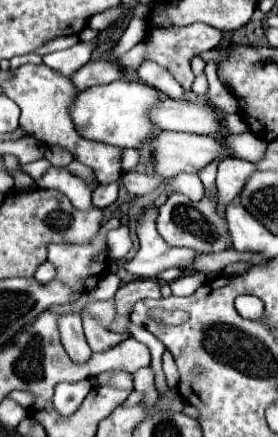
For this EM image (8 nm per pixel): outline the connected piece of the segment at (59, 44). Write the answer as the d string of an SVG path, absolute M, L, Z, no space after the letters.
M64 35L64 37L56 37L52 41L46 41L40 49L36 49L38 55L46 55L46 53L54 53L54 51L60 51L60 49L68 49L72 45L76 45L80 39L78 35Z

